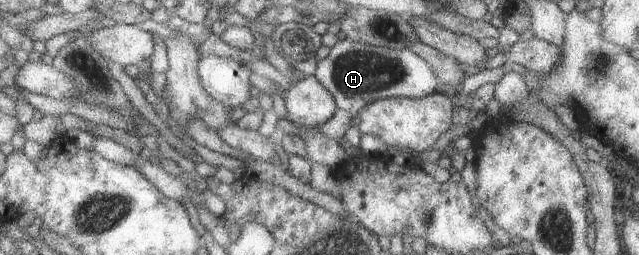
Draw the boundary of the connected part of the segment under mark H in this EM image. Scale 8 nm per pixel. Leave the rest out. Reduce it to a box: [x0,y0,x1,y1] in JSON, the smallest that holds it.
[316,38,439,116]

